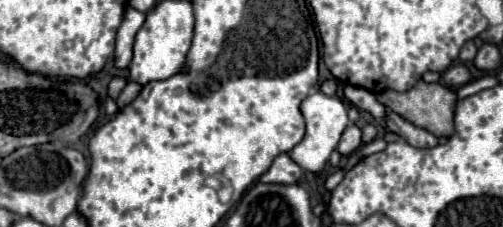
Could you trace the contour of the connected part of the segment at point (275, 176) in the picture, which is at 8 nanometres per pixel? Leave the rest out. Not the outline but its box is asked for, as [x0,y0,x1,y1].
[260,153,302,185]

